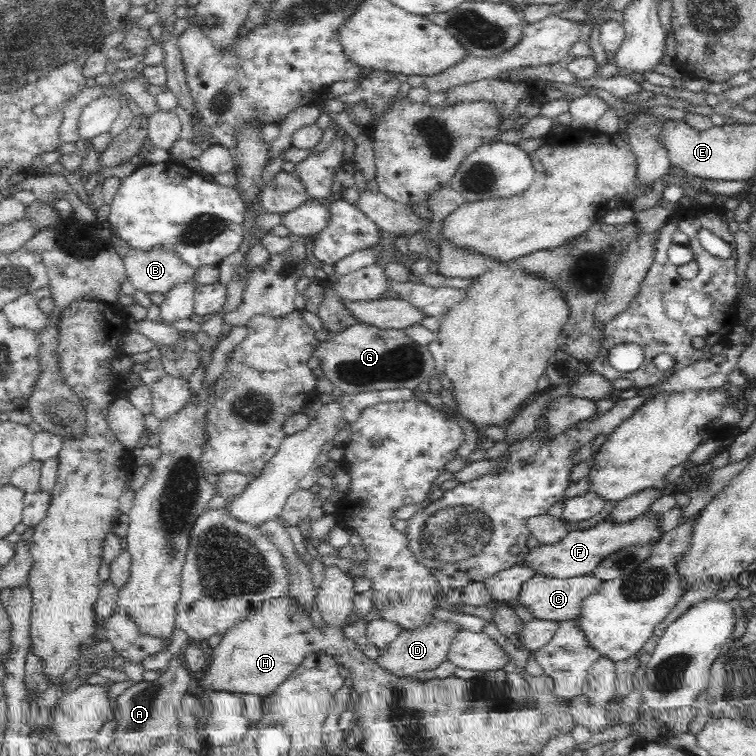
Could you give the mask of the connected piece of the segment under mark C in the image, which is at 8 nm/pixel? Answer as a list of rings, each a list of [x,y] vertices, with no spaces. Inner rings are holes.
[[[534,575],[528,582],[522,584],[520,596],[516,604],[527,607],[536,619],[546,621],[562,621],[578,619],[582,615],[582,604],[588,596],[598,592],[603,580],[596,575],[570,577],[557,579],[548,575]]]

